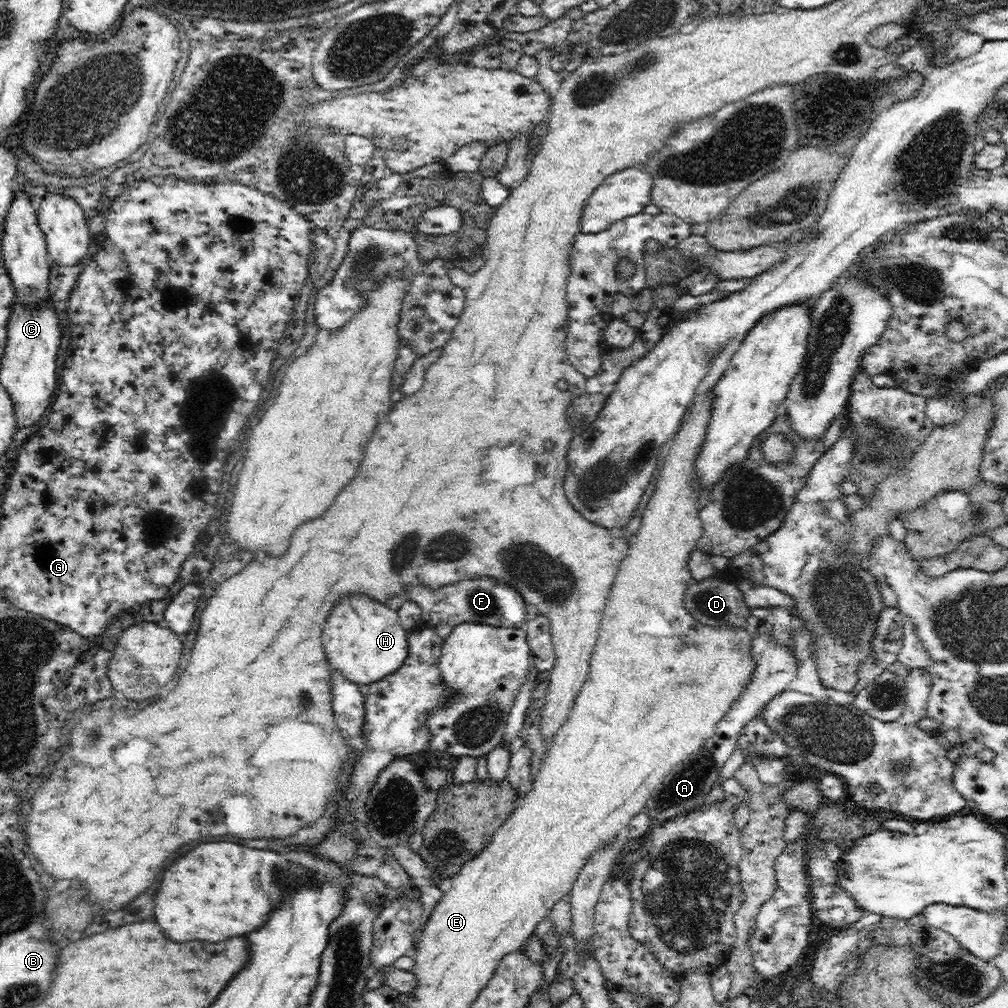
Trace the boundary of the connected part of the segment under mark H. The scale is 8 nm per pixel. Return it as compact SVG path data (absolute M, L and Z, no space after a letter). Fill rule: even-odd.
M350 594L340 598L332 616L328 616L322 644L336 671L340 670L351 682L372 684L399 668L407 656L409 642L397 611L372 598L362 598L362 594Z

